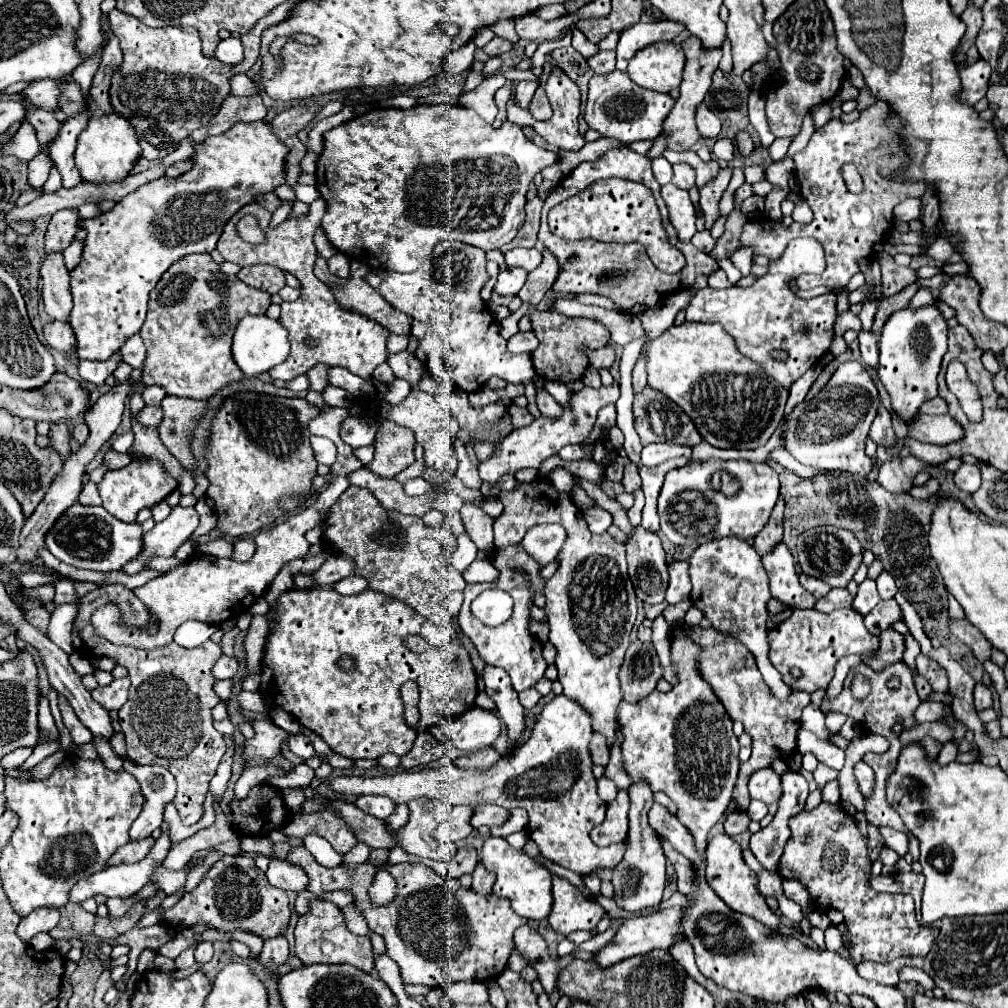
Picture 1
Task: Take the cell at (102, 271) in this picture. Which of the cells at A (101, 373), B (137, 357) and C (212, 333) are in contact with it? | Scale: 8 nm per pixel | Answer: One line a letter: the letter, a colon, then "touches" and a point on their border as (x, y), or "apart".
A: touches (99, 359)
B: touches (127, 339)
C: touches (159, 280)

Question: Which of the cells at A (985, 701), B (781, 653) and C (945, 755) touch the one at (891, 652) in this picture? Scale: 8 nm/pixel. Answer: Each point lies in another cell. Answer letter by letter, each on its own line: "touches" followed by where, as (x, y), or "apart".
A: apart
B: touches (876, 651)
C: apart

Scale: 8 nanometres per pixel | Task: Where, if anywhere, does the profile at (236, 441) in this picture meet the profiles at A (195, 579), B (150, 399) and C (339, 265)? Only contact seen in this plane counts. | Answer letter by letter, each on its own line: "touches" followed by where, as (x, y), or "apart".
A: touches (272, 525)
B: apart
C: apart

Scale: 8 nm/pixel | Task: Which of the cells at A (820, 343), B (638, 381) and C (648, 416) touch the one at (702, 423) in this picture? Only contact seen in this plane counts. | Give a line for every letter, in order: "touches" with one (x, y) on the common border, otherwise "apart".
A: touches (740, 351)
B: touches (645, 370)
C: touches (679, 407)

